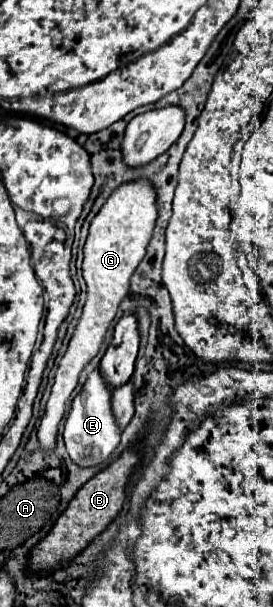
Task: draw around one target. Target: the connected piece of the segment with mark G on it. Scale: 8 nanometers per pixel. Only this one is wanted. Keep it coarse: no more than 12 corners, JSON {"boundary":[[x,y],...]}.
{"boundary":[[151,183],[121,185],[83,247],[87,301],[37,437],[55,449],[65,403],[97,355],[153,235]]}

